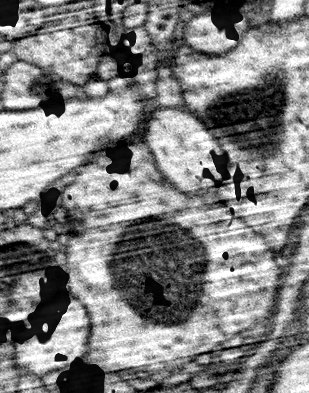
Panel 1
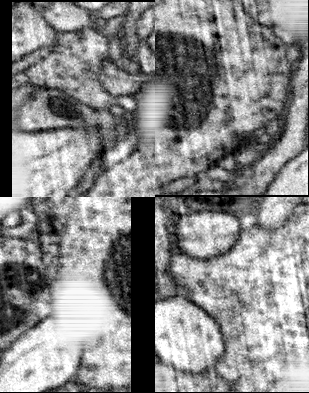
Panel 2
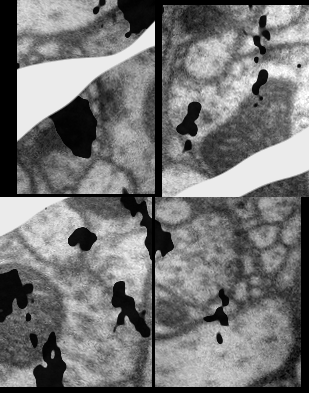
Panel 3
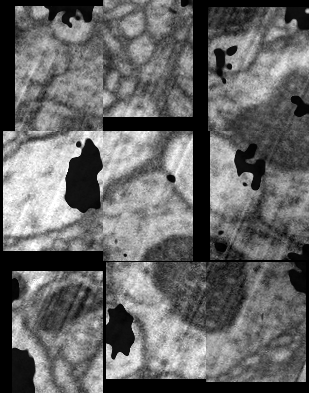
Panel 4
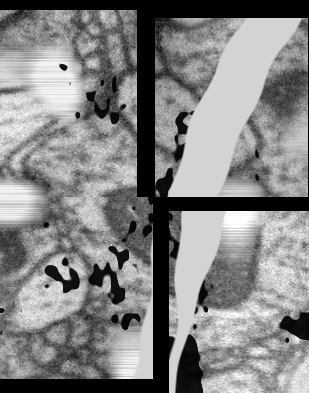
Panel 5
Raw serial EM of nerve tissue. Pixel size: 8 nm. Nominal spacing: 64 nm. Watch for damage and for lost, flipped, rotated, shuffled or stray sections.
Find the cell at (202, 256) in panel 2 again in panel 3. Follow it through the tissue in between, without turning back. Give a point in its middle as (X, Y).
(209, 57)

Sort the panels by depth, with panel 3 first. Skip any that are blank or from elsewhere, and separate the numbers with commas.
3, 4, 1, 5, 2

